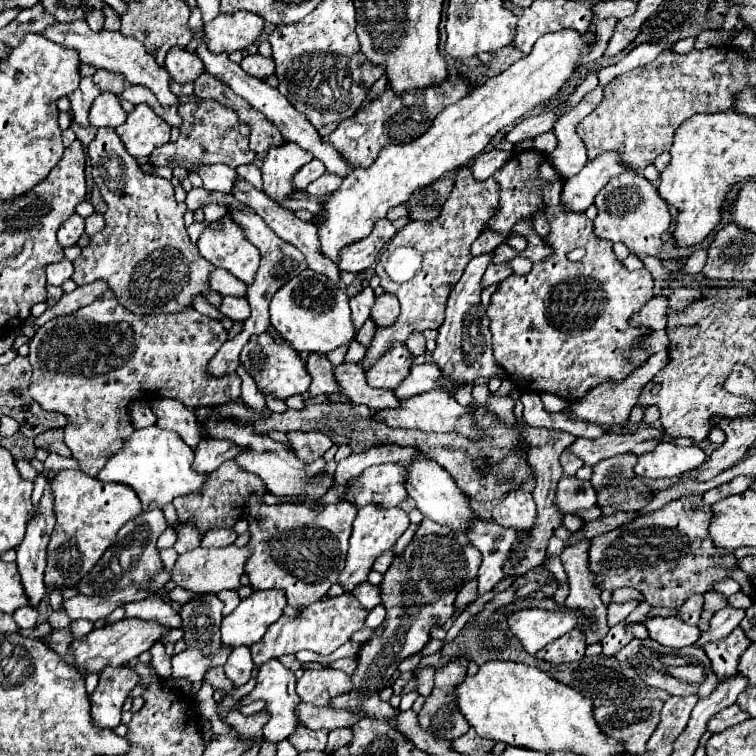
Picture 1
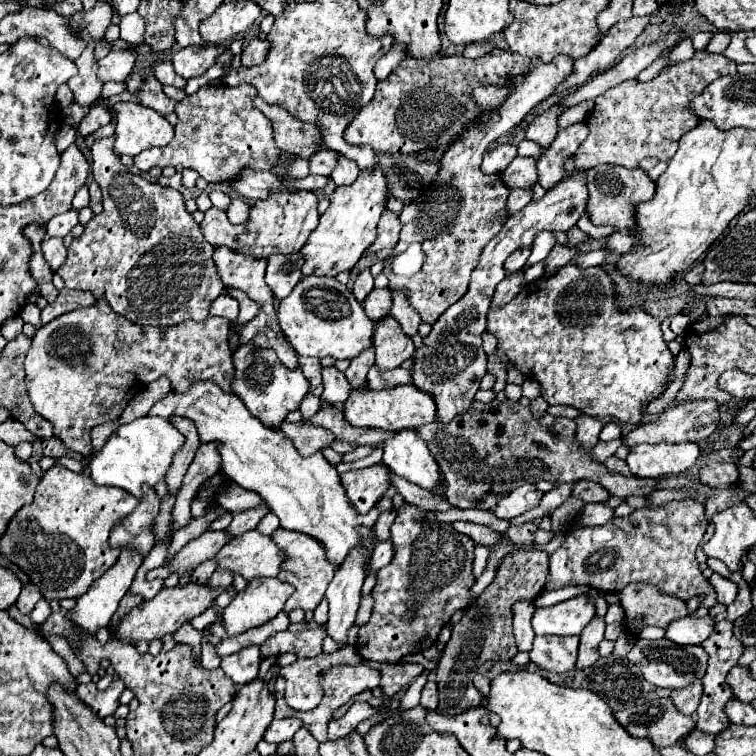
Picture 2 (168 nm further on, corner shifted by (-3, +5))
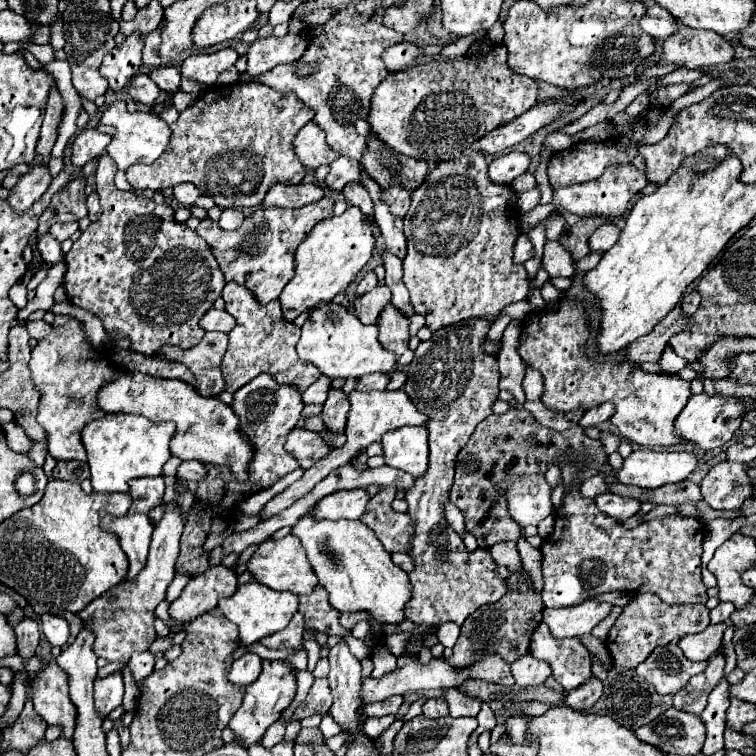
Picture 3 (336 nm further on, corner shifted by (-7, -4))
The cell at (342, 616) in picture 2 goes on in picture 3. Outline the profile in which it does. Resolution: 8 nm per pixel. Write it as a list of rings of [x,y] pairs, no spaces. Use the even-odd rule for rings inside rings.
[[[340,636],[340,642],[330,648],[330,692],[334,696],[330,714],[332,718],[344,728],[350,730],[350,734],[356,730],[360,714],[356,714],[360,700],[360,662],[350,654],[346,638]]]

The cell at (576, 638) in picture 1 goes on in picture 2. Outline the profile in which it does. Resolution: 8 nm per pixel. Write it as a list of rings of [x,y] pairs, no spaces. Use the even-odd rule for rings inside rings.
[[[534,637],[530,661],[552,673],[574,669],[578,657],[578,637]]]

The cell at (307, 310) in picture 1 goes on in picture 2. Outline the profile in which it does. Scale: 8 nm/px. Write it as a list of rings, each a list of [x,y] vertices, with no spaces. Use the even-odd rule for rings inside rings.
[[[304,277],[294,291],[282,299],[278,307],[278,321],[286,339],[304,357],[334,357],[354,359],[372,345],[374,321],[364,313],[352,291],[334,277]]]

